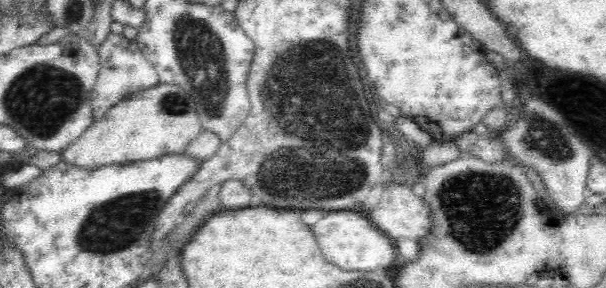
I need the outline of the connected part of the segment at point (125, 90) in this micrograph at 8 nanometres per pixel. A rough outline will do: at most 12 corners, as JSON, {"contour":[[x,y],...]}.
{"contour":[[110,33],[99,48],[93,118],[160,83],[134,40]]}

